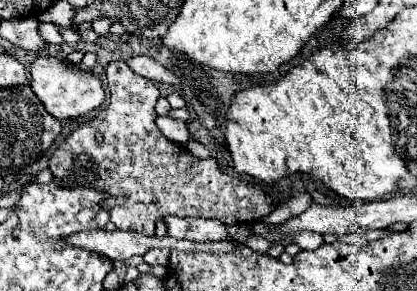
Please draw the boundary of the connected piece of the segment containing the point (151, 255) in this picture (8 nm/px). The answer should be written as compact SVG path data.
M150 249L146 255L144 255L144 261L148 265L168 265L168 257L170 257L170 251L168 249Z

